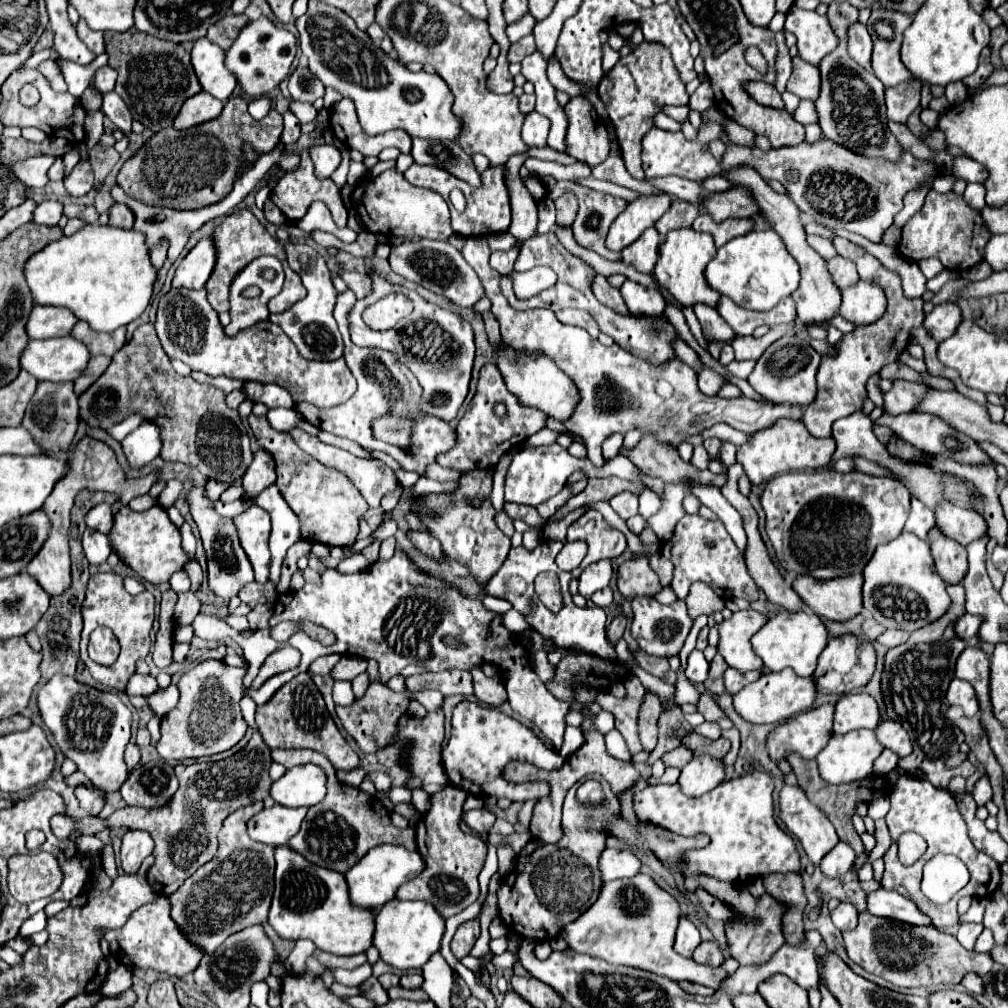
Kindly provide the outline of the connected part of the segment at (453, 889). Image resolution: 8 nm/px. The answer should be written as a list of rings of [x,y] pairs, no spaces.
[[[446,786],[444,790],[430,796],[430,810],[416,824],[418,852],[424,856],[426,868],[418,878],[398,888],[396,892],[398,900],[428,902],[444,918],[450,918],[466,910],[470,904],[478,900],[480,896],[478,874],[486,862],[488,848],[482,840],[478,840],[478,836],[470,836],[460,830],[458,820],[462,816],[462,806],[464,806],[466,796],[468,794],[456,786]]]

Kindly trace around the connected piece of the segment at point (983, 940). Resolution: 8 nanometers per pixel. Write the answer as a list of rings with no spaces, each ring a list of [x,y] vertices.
[[[984,928],[980,938],[976,940],[974,950],[976,952],[988,952],[988,950],[992,950],[992,946],[994,946],[994,936],[992,936],[992,932],[988,932],[988,928]]]

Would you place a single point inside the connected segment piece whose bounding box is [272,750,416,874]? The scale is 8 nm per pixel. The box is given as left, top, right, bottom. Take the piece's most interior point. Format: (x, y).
(336, 833)

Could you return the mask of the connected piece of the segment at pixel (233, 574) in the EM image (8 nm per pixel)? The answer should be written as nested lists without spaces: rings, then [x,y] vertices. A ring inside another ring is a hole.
[[[194,488],[188,494],[188,502],[190,502],[192,518],[198,524],[198,530],[200,530],[200,536],[202,536],[202,544],[204,544],[204,550],[206,550],[206,558],[208,558],[208,588],[216,596],[222,596],[222,598],[230,600],[230,598],[238,596],[238,592],[246,584],[254,582],[252,564],[246,558],[246,554],[244,554],[244,550],[242,550],[240,542],[238,542],[236,528],[234,528],[232,520],[230,518],[222,518],[222,516],[218,516],[214,512],[212,500],[208,500],[204,496],[204,490],[202,488]]]

